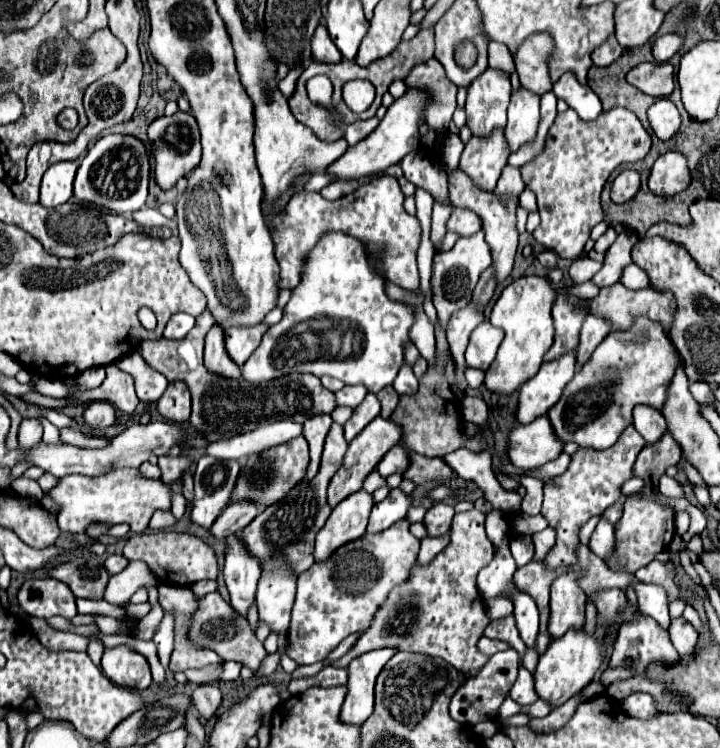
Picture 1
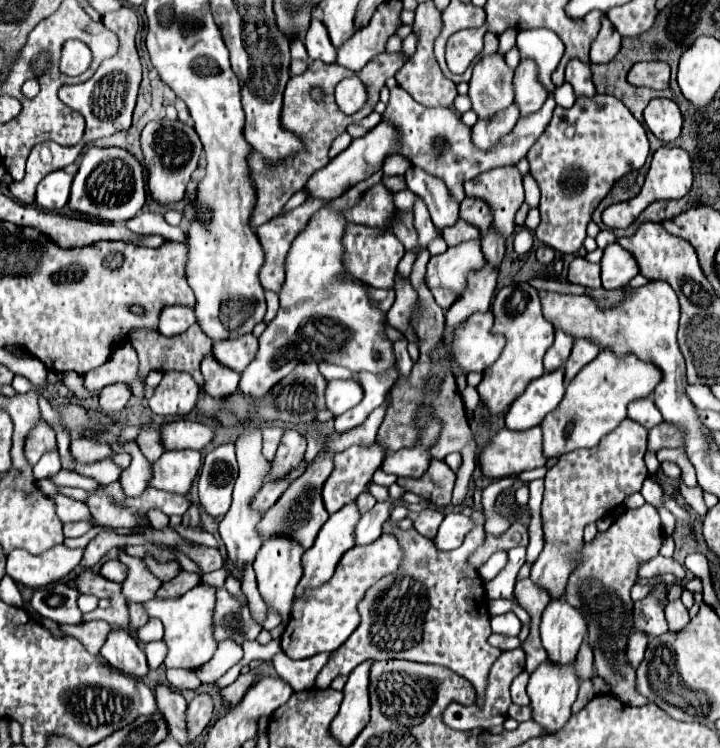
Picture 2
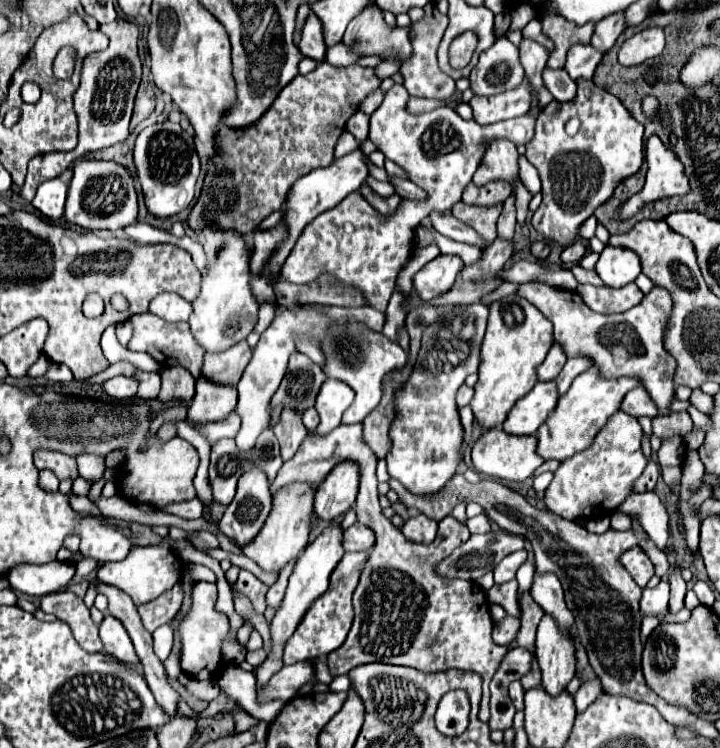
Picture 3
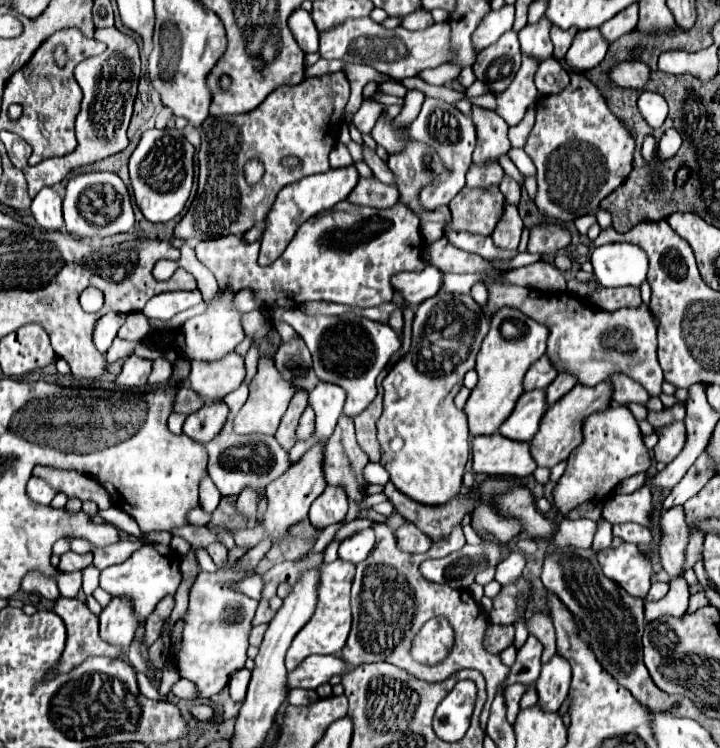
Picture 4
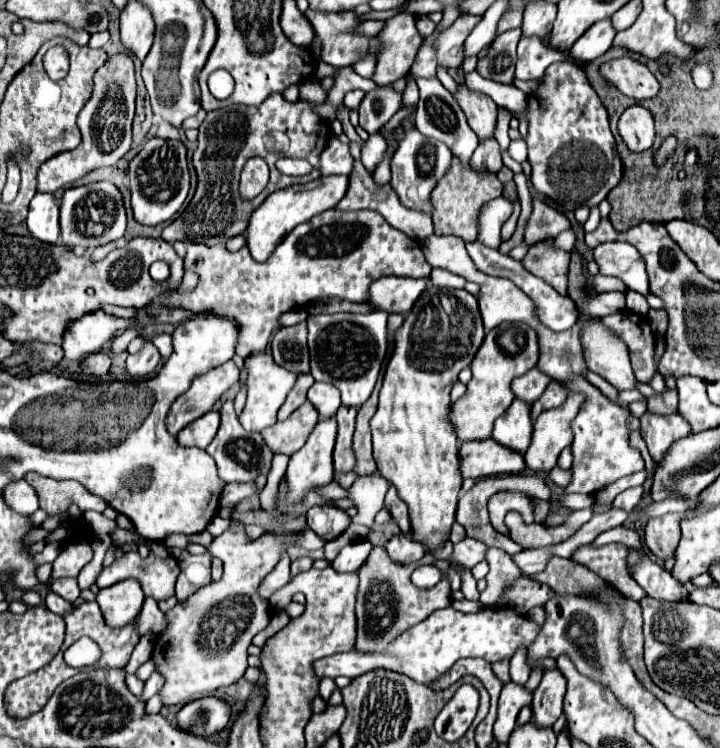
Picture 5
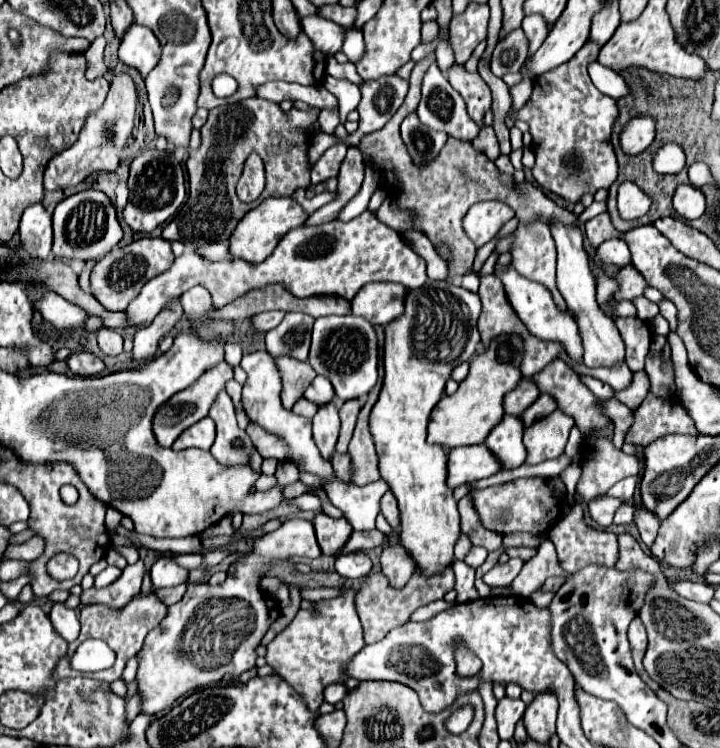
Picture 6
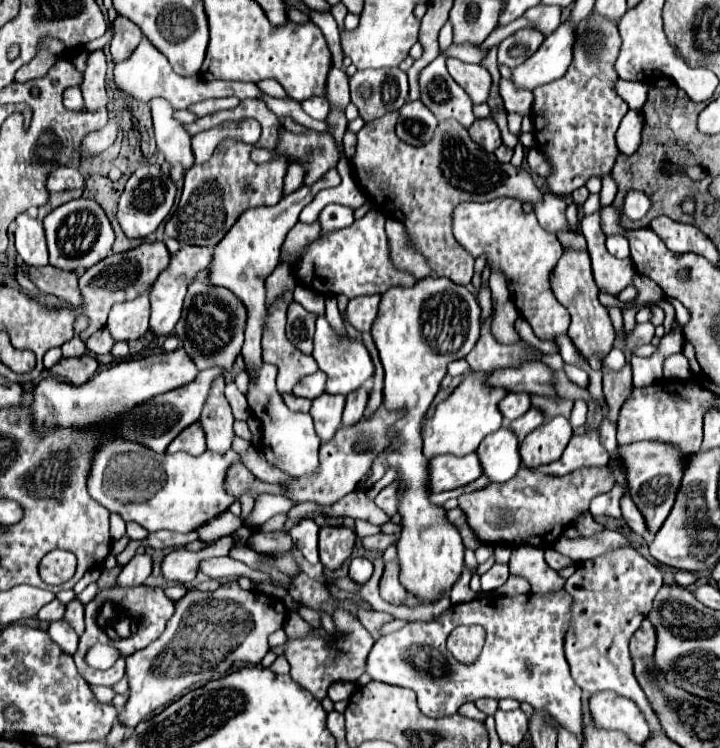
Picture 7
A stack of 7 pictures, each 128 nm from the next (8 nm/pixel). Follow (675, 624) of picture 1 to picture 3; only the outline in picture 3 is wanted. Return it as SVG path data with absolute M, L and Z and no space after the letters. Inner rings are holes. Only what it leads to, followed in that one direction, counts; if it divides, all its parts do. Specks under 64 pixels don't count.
M672 568L668 584L670 584L670 610L678 612L684 608L684 594L686 594L686 582L682 578L680 568Z

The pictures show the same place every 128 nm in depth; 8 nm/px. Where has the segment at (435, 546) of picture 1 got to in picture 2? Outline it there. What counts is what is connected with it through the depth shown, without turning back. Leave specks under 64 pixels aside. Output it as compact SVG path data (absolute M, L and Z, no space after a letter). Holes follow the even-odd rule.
M452 512L444 518L444 522L440 524L440 530L438 530L438 536L434 538L434 544L436 548L440 550L454 550L462 544L464 536L474 528L474 520L464 516L464 514L458 514L458 512Z

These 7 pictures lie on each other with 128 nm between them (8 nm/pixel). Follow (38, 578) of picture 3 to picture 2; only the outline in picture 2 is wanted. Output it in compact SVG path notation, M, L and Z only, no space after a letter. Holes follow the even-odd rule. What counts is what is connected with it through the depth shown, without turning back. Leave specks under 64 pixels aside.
M64 544L56 546L56 548L50 548L48 552L40 554L40 556L32 556L24 550L14 550L8 554L8 562L6 562L6 574L14 580L14 582L20 582L32 590L38 590L38 588L44 588L46 584L54 584L54 582L60 582L64 580L82 560L82 550L70 550L66 548Z

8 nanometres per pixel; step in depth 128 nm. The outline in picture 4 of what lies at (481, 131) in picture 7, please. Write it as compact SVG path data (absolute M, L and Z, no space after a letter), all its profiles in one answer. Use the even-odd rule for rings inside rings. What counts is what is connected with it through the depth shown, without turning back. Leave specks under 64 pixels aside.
M484 162L484 164L472 164L466 174L466 186L468 188L486 188L492 184L500 184L504 176L504 170L498 162Z

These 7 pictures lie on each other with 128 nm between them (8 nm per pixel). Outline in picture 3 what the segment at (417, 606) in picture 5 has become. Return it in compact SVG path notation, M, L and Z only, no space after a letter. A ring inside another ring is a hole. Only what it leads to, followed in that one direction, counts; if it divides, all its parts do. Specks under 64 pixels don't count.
M340 424L328 436L308 436L304 440L304 444L300 444L300 450L292 456L292 460L284 462L276 480L270 484L270 492L276 492L282 486L288 486L292 482L316 482L316 484L320 484L328 476L328 472L344 460L350 460L350 462L358 464L358 468L360 468L360 486L358 486L358 496L356 496L354 510L356 510L358 522L362 522L362 524L366 524L368 528L374 530L376 544L372 548L370 556L368 556L366 566L362 568L360 582L354 590L354 614L356 616L354 616L352 628L348 632L348 640L342 644L342 648L328 654L328 666L330 666L332 676L348 674L352 668L356 668L360 664L368 664L368 662L386 662L386 664L394 664L394 666L408 666L408 668L416 668L424 674L442 672L442 670L450 670L450 668L474 670L484 678L484 698L482 698L478 716L480 716L482 722L488 722L488 718L490 718L490 712L488 712L488 700L490 700L488 684L490 684L492 676L496 674L496 670L498 670L504 654L508 652L508 648L498 646L492 640L494 622L490 618L490 608L488 608L484 590L478 584L472 584L472 582L444 580L442 576L436 576L436 570L434 570L440 560L444 560L448 554L452 554L454 548L458 548L460 544L464 544L470 538L468 528L464 528L464 524L460 524L452 516L446 516L438 524L438 534L436 534L436 540L432 544L412 544L412 542L408 542L404 538L404 534L400 532L400 528L396 528L394 524L390 524L388 518L382 516L382 508L378 504L378 490L376 490L376 486L378 486L378 482L376 482L376 456L364 444L360 424Z

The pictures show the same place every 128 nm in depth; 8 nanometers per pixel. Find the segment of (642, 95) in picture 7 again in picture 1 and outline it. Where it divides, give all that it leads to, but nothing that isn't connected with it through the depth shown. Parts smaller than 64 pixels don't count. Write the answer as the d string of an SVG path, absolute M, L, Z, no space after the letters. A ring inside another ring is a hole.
M496 128L496 132L486 138L472 136L462 152L460 168L480 188L494 190L500 178L500 172L506 166L508 152L510 150L504 138L504 128Z

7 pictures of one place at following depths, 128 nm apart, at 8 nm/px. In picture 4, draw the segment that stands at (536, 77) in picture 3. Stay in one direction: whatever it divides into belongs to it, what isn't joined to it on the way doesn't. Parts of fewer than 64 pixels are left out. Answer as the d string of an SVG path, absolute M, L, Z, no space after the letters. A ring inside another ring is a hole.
M542 16L536 24L526 24L518 32L522 52L528 52L530 56L536 56L536 58L542 58L542 60L550 58L552 56L550 28L552 28L552 22L546 16Z

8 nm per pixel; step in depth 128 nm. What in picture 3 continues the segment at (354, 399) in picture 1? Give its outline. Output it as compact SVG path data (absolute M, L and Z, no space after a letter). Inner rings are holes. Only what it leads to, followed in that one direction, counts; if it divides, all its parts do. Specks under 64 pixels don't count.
M328 378L316 396L316 410L320 416L320 424L316 426L314 434L326 436L336 426L340 426L340 418L344 410L352 404L352 400L354 400L354 392L352 388L348 388L348 384Z

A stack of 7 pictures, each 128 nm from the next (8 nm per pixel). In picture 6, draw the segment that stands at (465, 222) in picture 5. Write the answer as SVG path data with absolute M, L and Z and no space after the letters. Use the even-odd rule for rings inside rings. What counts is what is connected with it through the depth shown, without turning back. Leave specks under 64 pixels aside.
M434 56L424 58L414 66L409 78L408 96L405 97L402 108L392 116L392 120L384 128L364 136L358 148L364 154L364 158L368 158L380 168L380 172L392 172L396 176L396 190L392 192L394 202L402 210L416 212L416 214L412 212L414 228L420 230L424 236L428 236L434 246L442 246L442 244L448 246L450 250L448 276L456 278L456 276L466 276L472 270L472 262L476 256L476 246L472 244L472 240L468 240L468 236L464 236L464 230L462 230L464 212L468 212L472 204L482 202L482 200L502 200L508 206L512 206L520 222L540 220L548 224L550 220L558 220L562 224L568 224L568 222L574 222L576 216L556 206L538 186L526 180L516 184L512 176L500 172L492 160L488 160L482 152L478 152L470 142L460 140L460 138L448 136L444 148L438 152L438 156L430 164L416 166L412 162L400 138L400 122L404 120L404 116L408 116L410 112L417 109L421 98L422 76L430 68L432 62L436 62Z

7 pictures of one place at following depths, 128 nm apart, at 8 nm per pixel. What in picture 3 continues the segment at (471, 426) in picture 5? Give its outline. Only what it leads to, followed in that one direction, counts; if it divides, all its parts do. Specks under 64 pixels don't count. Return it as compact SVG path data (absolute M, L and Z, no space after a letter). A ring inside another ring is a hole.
M510 294L490 306L488 328L480 352L480 378L470 402L474 418L482 428L490 430L500 426L516 400L534 388L536 364L544 362L552 344L552 324L532 304L528 304L528 300Z

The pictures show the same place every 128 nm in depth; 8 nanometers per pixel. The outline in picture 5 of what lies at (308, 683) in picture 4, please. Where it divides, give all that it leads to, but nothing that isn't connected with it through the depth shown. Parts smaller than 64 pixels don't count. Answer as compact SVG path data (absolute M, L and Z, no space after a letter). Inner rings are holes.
M448 606L444 610L432 612L420 624L414 624L412 628L398 634L398 638L392 640L384 652L352 650L348 654L328 656L316 662L316 674L320 678L326 678L326 676L328 678L336 678L336 676L356 678L356 676L382 668L382 670L400 672L418 684L430 686L442 674L446 674L454 666L454 662L458 662L462 656L478 656L492 664L498 660L510 660L520 646L530 648L538 632L540 632L540 626L536 622L528 620L524 614L518 614L510 606L482 608L480 612L472 612L472 614L456 612L454 608Z

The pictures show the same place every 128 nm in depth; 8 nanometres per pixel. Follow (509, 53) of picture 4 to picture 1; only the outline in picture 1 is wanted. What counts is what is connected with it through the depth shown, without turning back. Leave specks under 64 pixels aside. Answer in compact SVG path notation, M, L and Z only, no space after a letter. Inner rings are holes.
M486 68L468 86L466 114L474 136L488 136L494 128L506 124L506 108L510 102L510 76L498 68Z

